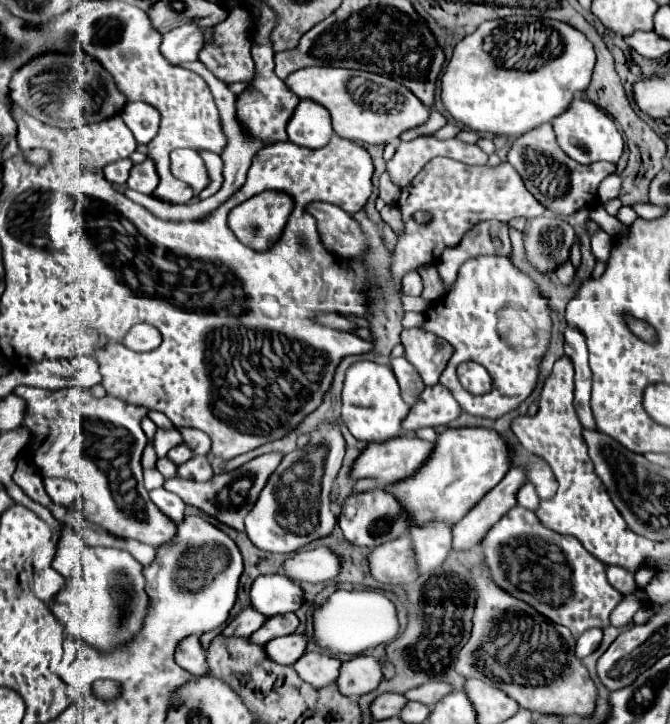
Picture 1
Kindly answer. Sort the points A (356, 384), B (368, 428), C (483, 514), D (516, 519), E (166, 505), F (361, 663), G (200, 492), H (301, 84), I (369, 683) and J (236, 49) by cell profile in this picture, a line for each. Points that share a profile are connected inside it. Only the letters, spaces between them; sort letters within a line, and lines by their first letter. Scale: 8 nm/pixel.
A B
C
D
E
F I
G
H
J

